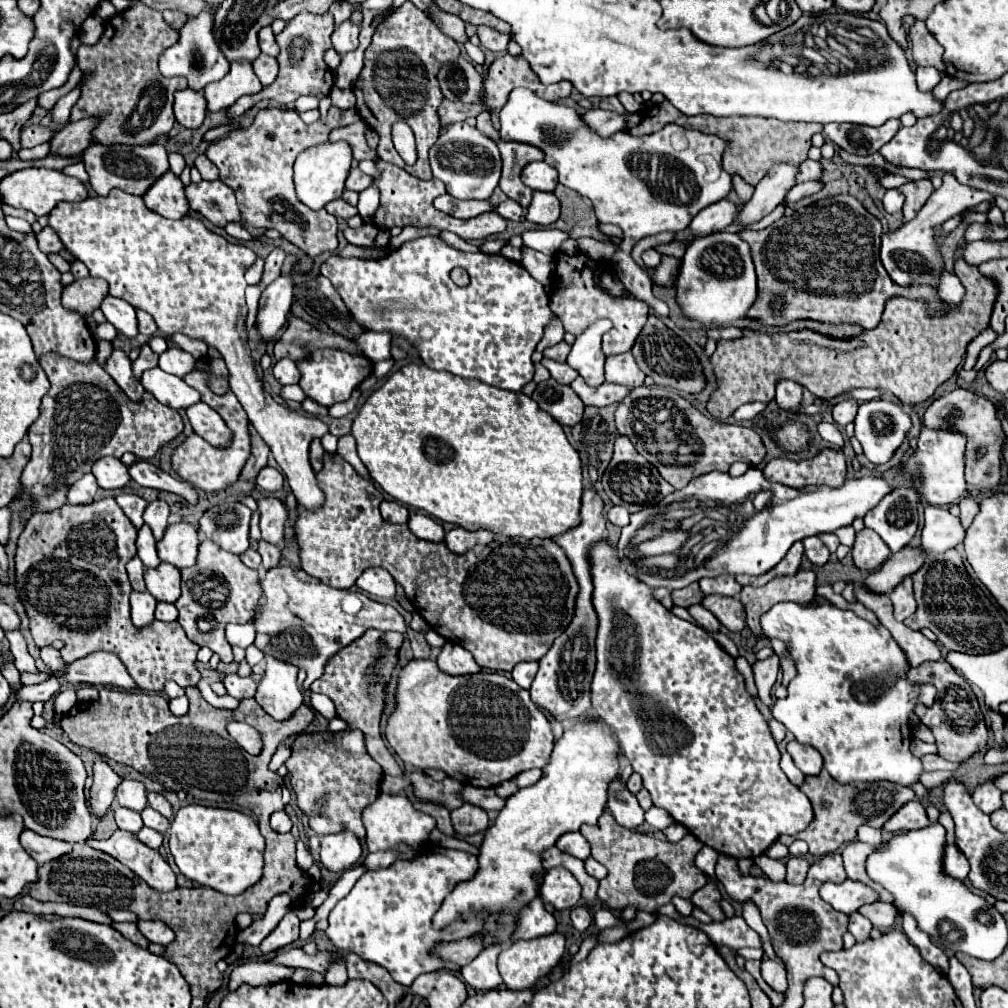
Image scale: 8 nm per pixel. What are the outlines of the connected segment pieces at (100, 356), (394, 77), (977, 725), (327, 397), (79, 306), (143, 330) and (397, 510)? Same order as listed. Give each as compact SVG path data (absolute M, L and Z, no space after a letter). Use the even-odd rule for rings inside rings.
M97 339L96 343L97 343L96 359L99 365L101 365L101 367L104 367L106 359L109 357L113 350L112 342Z
M411 1L397 7L385 21L377 25L373 33L373 41L365 51L365 67L355 81L353 91L357 93L357 111L363 115L363 121L381 137L377 155L383 161L389 161L397 167L403 167L411 175L419 179L431 179L431 167L427 159L429 147L437 141L441 121L437 115L439 105L443 103L443 93L437 81L437 71L449 63L459 59L459 45L441 33L433 21L425 17L425 13L415 7ZM371 111L371 113L367 113ZM397 121L405 121L417 139L417 163L407 165L399 157L391 141L391 125Z
M925 661L917 669L909 669L907 679L913 685L929 683L929 685L937 687L937 699L935 699L933 707L917 705L915 713L933 731L939 755L943 759L961 763L963 759L967 759L973 753L987 747L987 727L983 721L983 713L981 713L979 705L975 703L975 695L971 695L973 693L971 687L951 665L947 665L945 661Z
M325 347L325 349L311 351L309 357L305 357L305 359L299 359L297 369L301 373L299 385L305 391L305 395L309 399L317 401L319 405L331 407L333 403L347 401L351 397L351 391L355 391L373 373L373 361L365 355L359 355L359 353L349 353L349 351Z
M85 277L85 279L75 279L73 283L63 287L61 303L63 303L65 309L71 309L71 311L79 313L85 319L95 309L101 307L105 297L107 297L107 283L105 283L105 279Z
M137 309L137 317L139 317L139 333L145 335L145 337L151 337L157 331L157 325L155 325L153 317L145 311L139 311L139 309Z
M383 501L381 503L381 515L383 515L385 521L399 523L399 525L407 523L407 519L409 519L407 507L401 505L401 503L395 503L395 501Z

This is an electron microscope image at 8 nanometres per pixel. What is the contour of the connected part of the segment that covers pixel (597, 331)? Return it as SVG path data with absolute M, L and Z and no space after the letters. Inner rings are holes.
M595 323L591 325L583 335L579 335L573 343L573 349L567 357L567 365L571 365L583 379L589 383L589 387L597 387L605 381L603 363L605 355L601 351L601 335L605 329Z

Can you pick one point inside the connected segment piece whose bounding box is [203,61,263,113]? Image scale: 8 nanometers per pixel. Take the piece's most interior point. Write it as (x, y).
(240, 80)

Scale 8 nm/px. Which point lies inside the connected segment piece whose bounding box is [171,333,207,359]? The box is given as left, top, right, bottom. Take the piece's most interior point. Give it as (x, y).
(196, 347)

